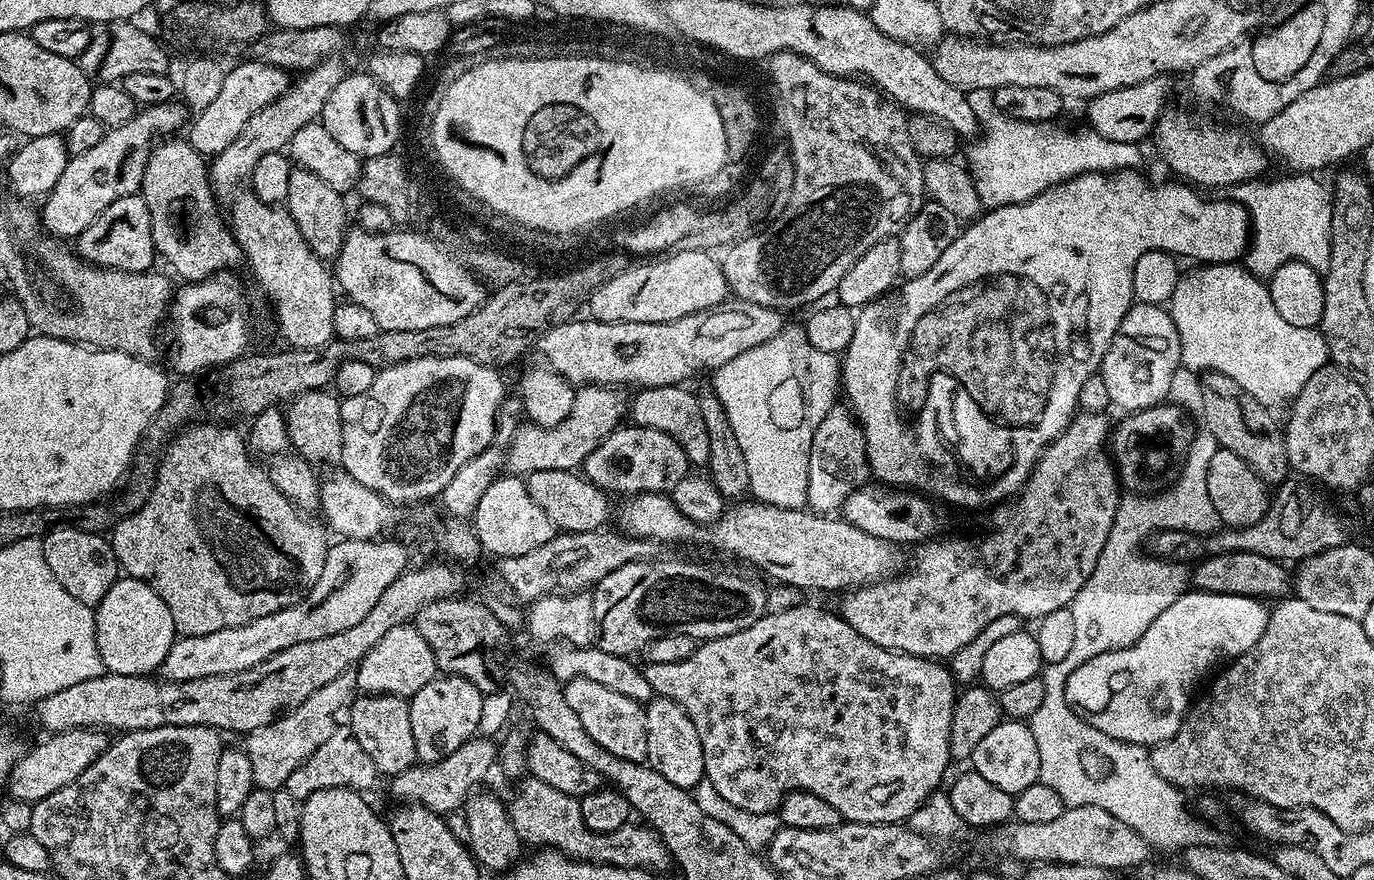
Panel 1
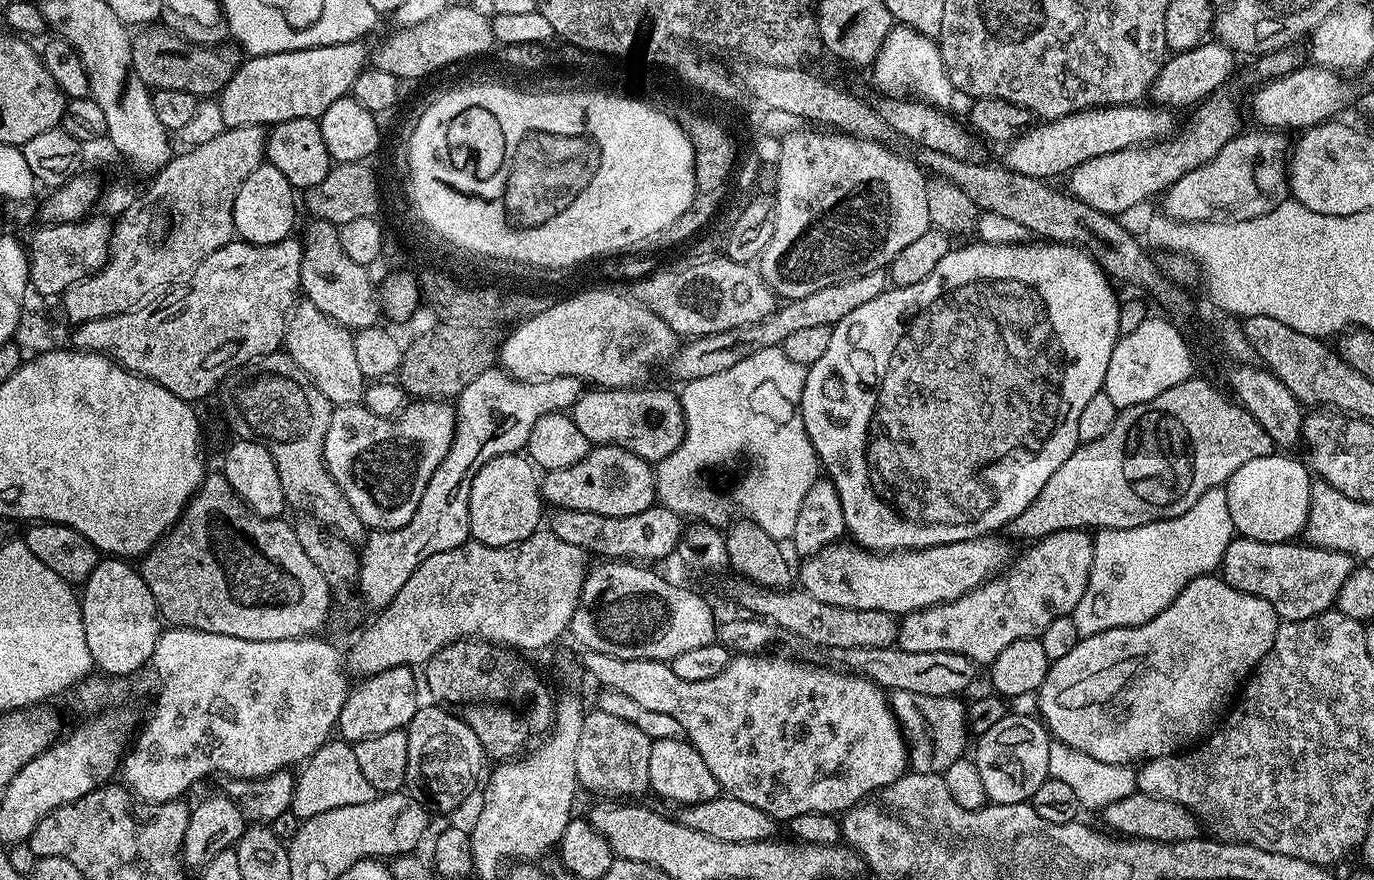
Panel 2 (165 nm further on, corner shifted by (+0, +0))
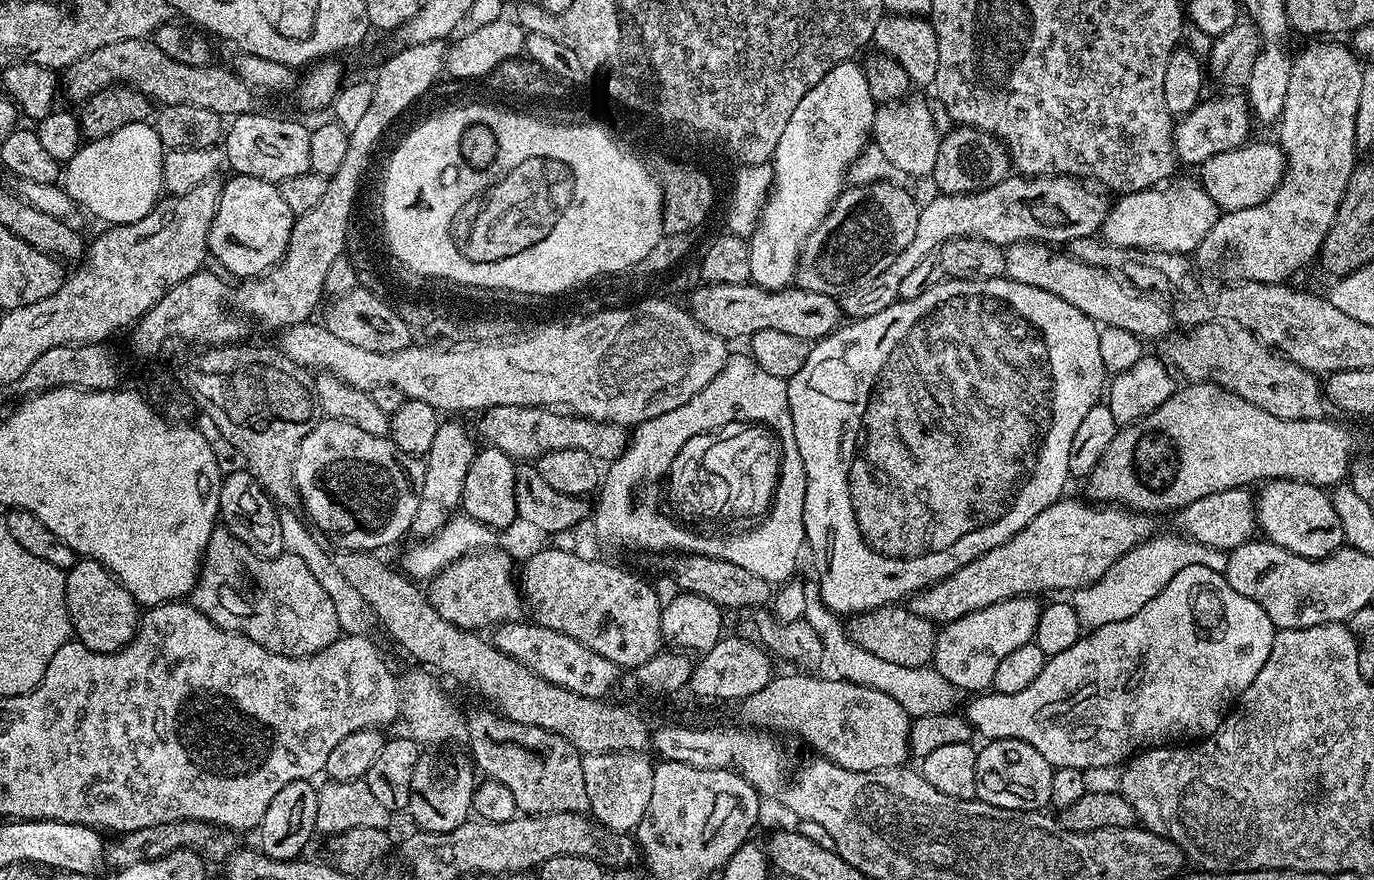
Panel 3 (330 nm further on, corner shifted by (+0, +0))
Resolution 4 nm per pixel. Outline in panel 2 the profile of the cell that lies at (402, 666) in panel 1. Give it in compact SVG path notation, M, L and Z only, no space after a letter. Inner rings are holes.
M405 666L403 668L391 668L390 670L382 670L373 676L363 677L359 681L360 684L351 689L346 698L346 702L340 711L340 718L338 721L338 736L339 739L355 742L358 740L365 740L371 736L378 734L386 734L386 730L398 730L399 728L407 729L408 723L414 718L418 701L416 701L416 680L418 684L418 676L416 676L411 667Z

